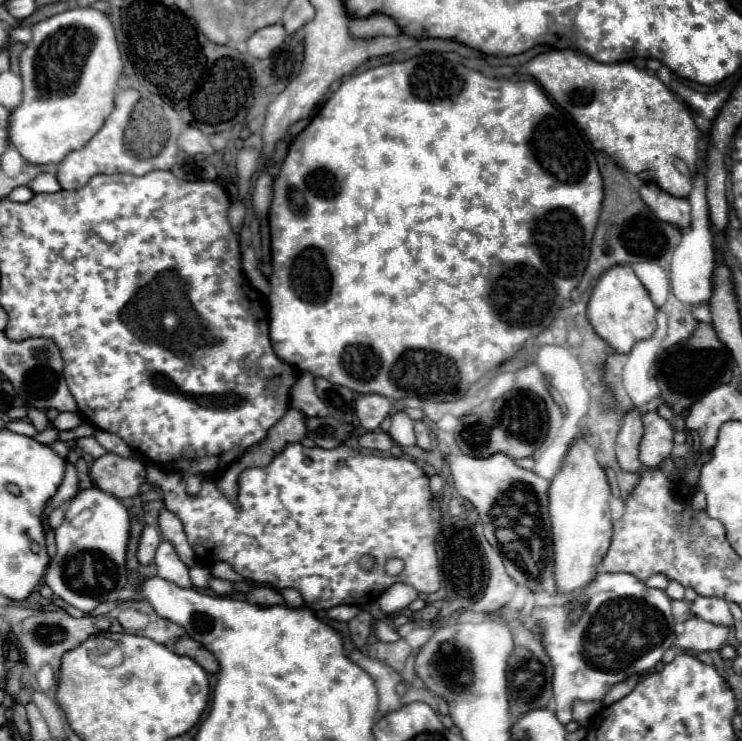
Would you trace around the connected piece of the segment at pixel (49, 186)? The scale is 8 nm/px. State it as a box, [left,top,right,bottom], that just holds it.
[28,174,60,194]

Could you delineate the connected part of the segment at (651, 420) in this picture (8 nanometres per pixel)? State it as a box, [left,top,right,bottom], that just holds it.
[640,412,674,468]

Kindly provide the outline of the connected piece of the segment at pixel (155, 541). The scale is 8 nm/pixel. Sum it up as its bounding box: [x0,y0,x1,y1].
[136,526,162,564]

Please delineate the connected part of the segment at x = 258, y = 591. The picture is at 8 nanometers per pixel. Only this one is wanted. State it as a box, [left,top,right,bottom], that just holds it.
[246,588,284,606]

